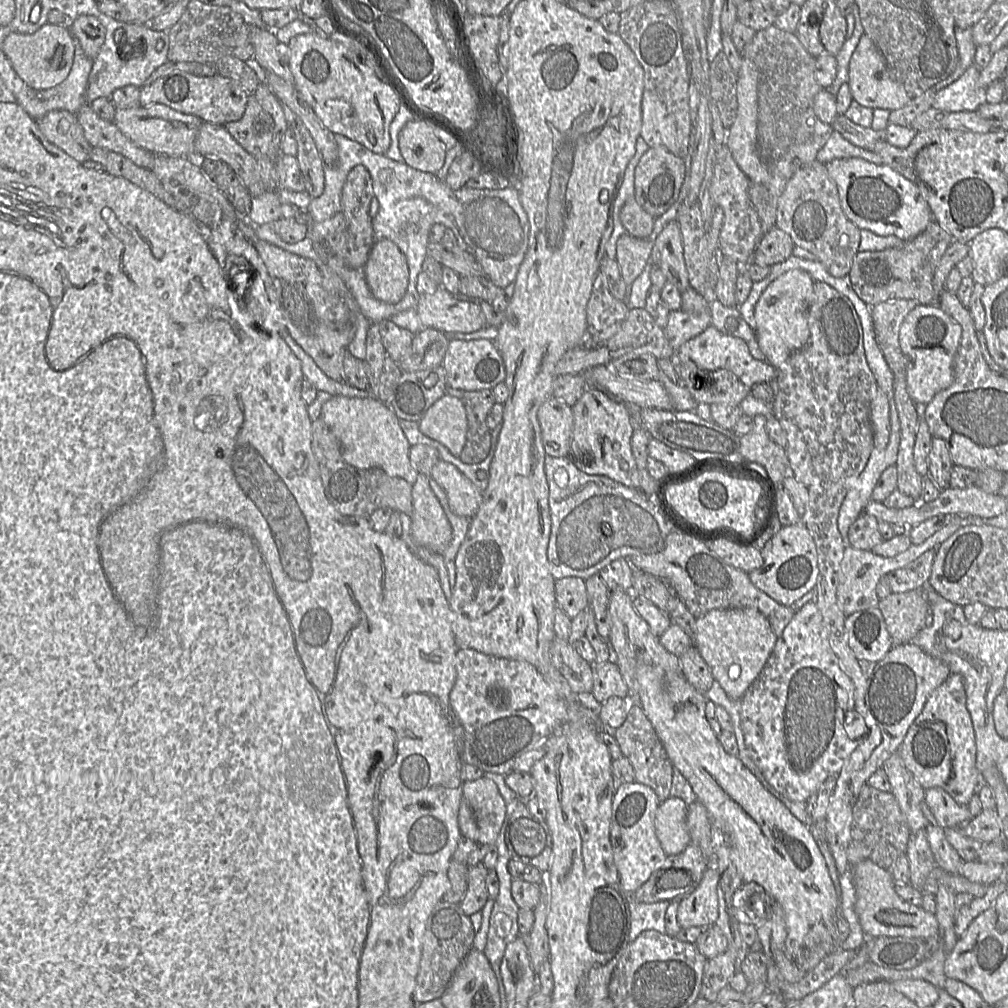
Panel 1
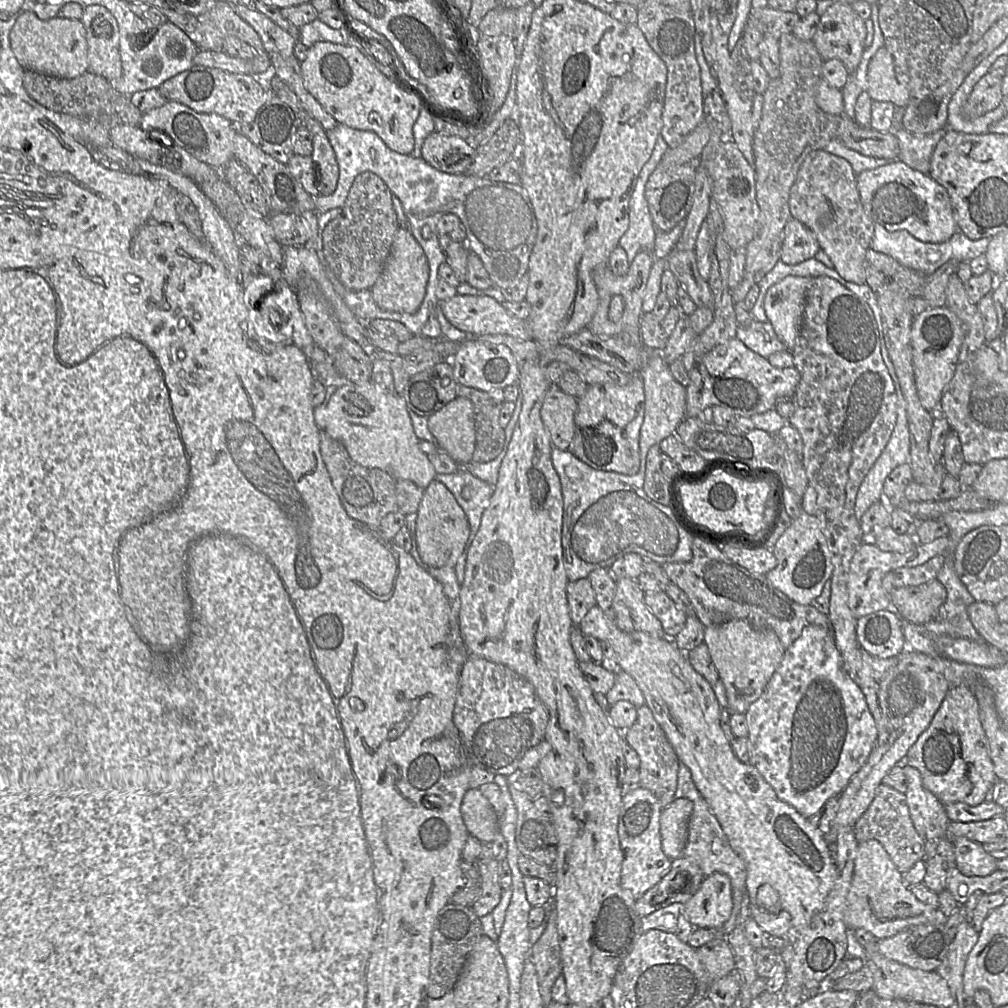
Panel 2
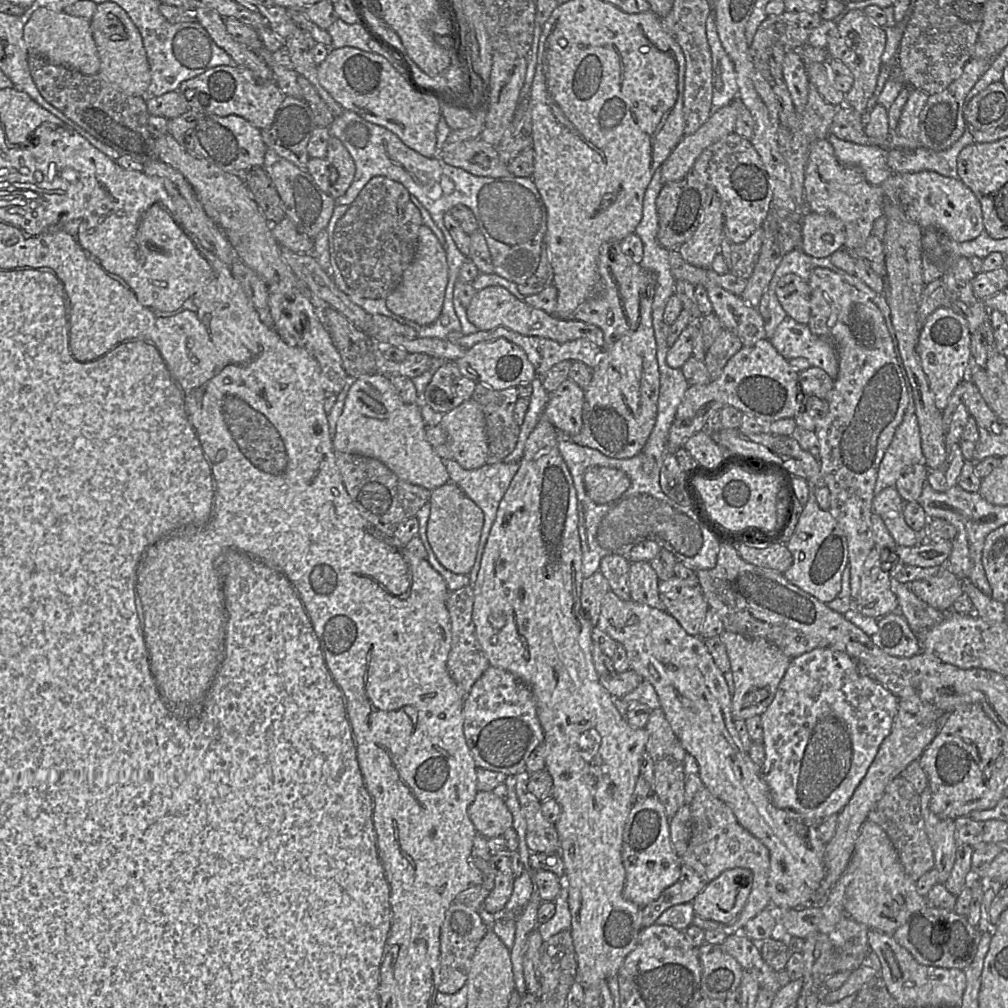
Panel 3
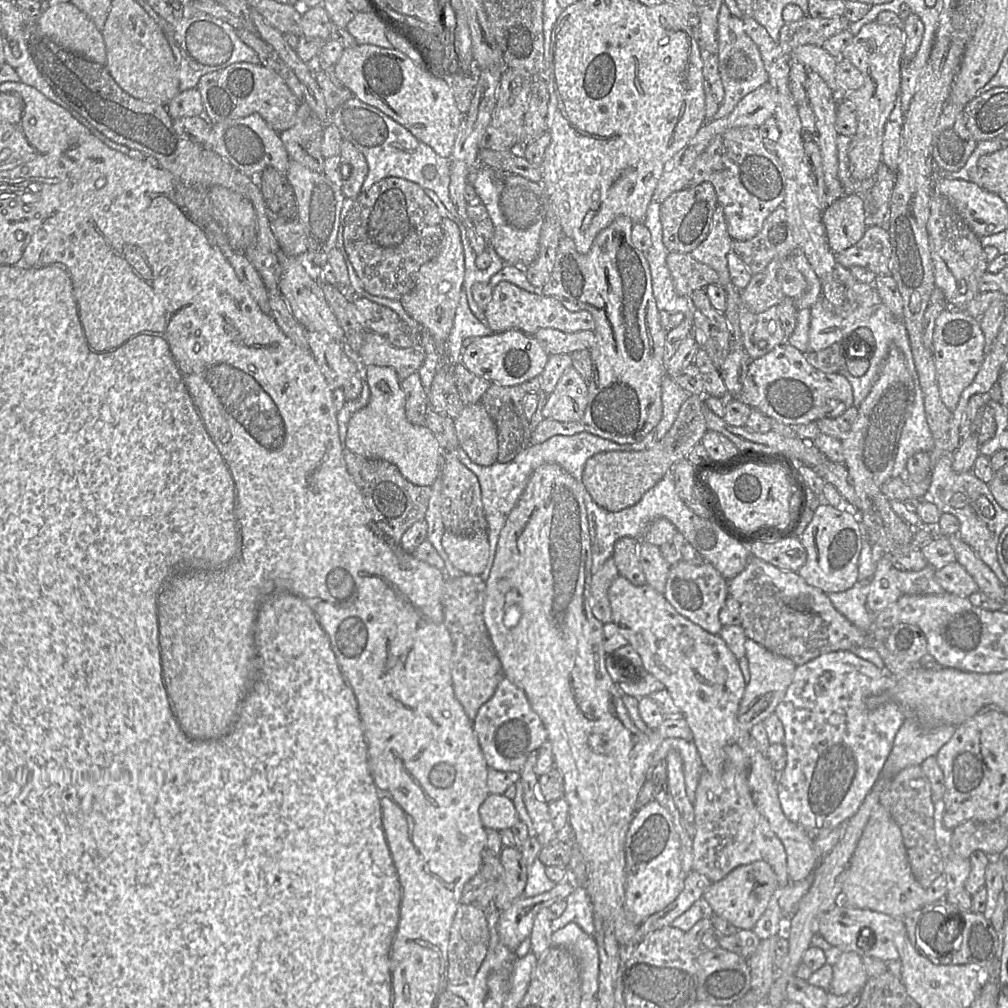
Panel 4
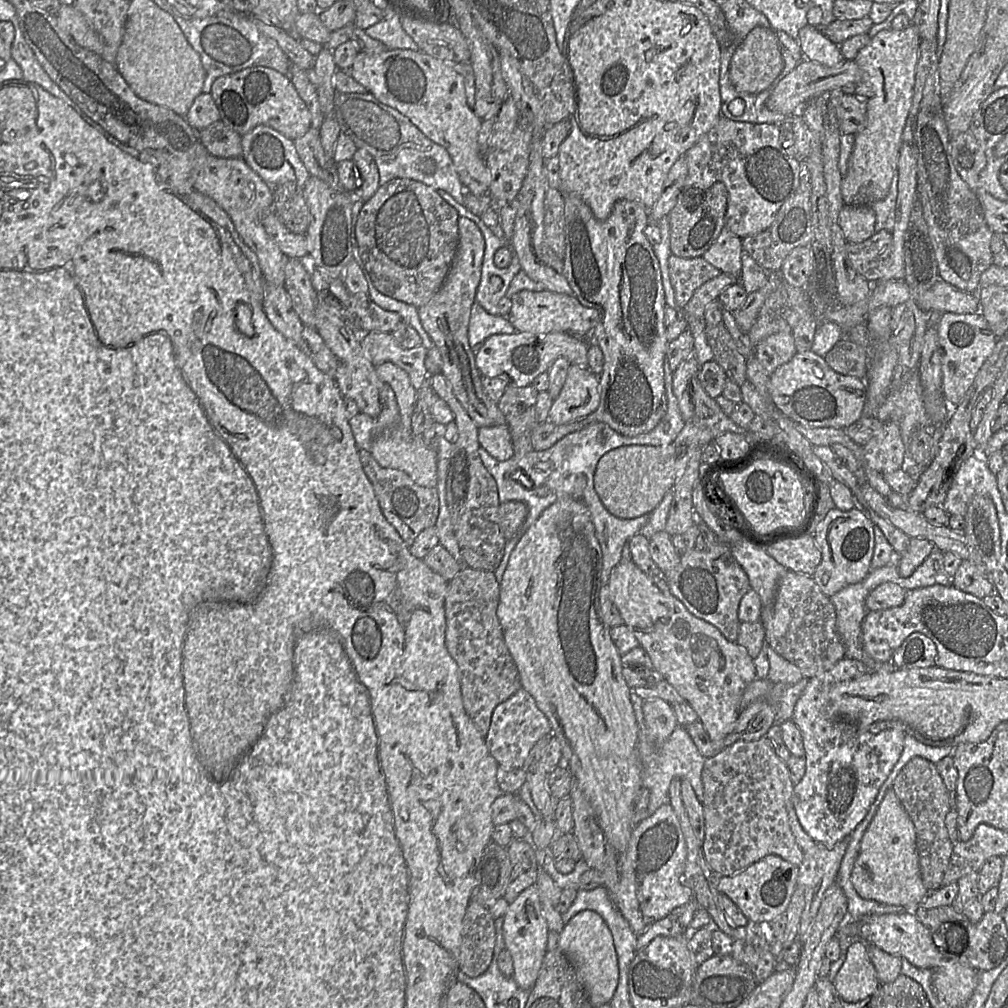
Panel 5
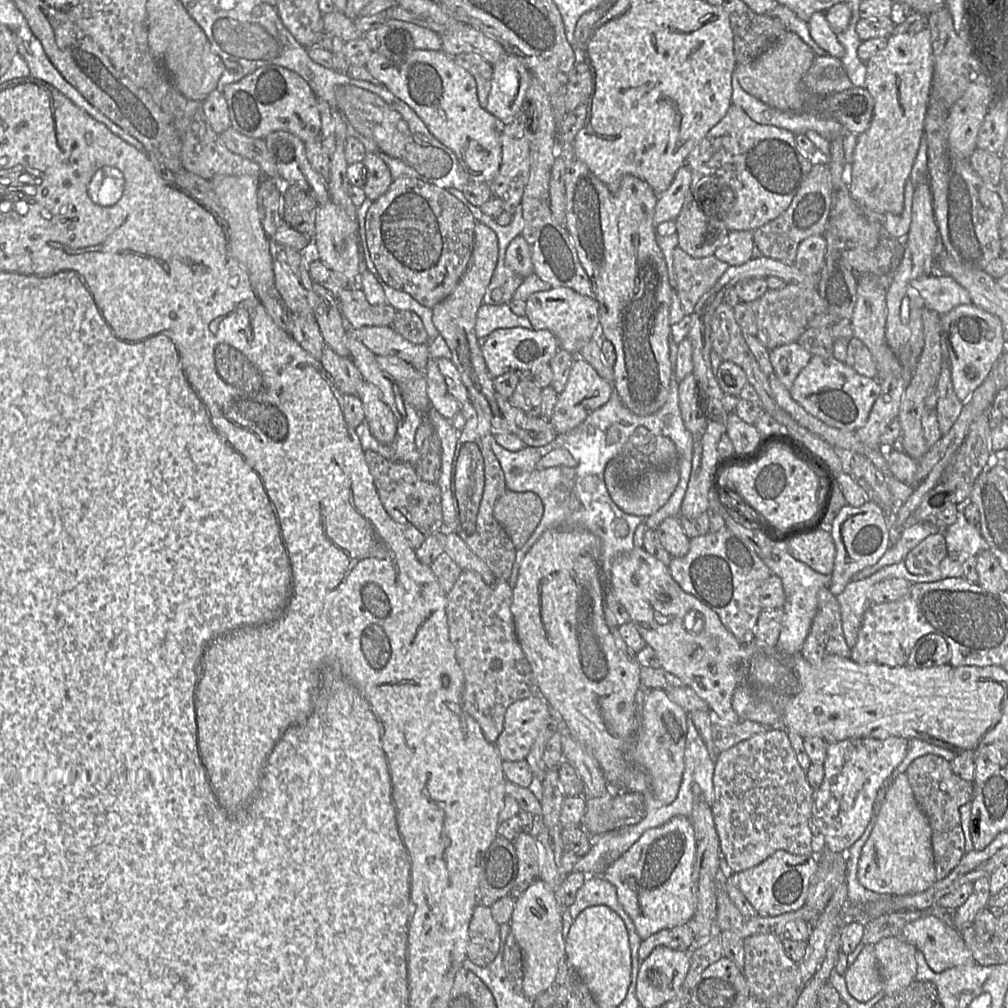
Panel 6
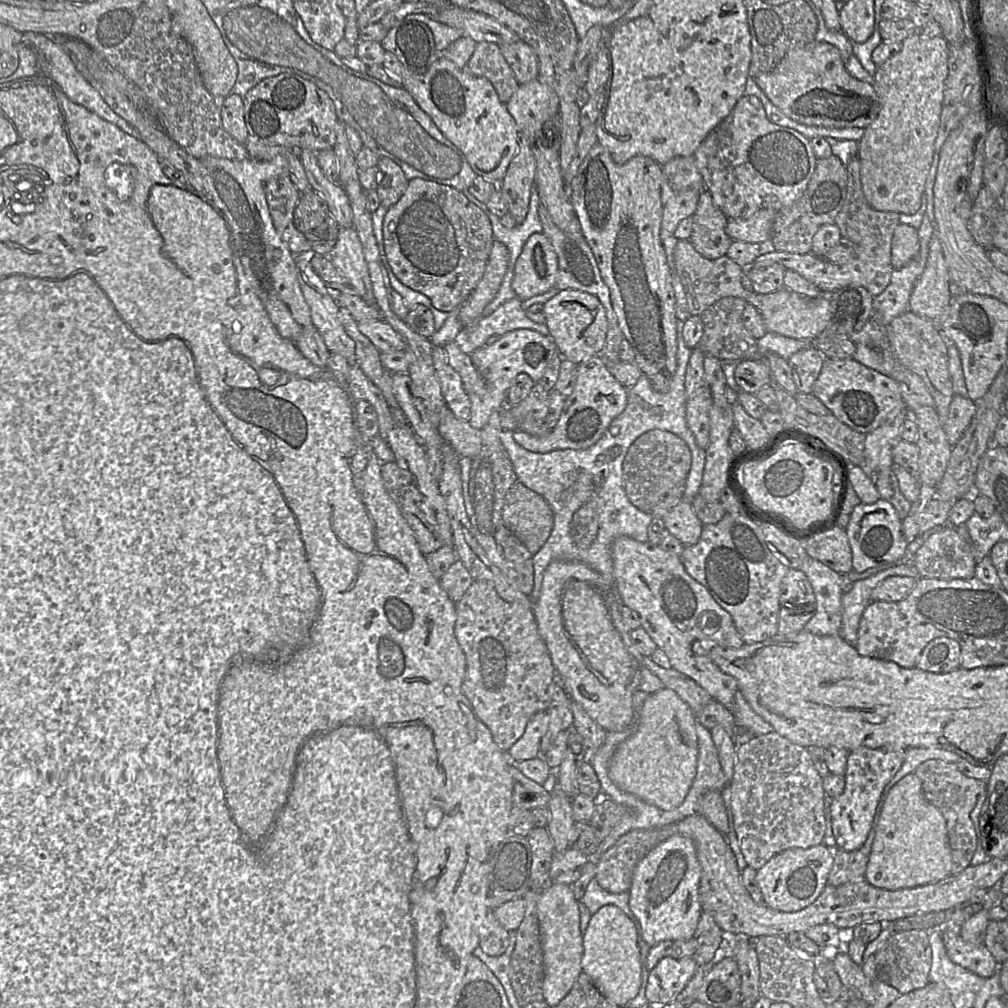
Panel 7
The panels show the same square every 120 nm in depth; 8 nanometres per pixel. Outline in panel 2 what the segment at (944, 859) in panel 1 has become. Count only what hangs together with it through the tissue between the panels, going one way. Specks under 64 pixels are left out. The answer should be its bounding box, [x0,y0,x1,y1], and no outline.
[950,837,998,877]

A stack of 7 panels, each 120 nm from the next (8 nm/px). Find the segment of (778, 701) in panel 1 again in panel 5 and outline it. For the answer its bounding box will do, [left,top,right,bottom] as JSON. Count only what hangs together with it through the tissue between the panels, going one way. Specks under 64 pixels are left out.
[791,656,904,846]

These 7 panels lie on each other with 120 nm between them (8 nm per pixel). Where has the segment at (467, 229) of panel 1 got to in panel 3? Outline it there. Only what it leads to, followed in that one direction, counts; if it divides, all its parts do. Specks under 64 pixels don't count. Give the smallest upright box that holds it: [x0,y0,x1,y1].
[329,110,547,340]

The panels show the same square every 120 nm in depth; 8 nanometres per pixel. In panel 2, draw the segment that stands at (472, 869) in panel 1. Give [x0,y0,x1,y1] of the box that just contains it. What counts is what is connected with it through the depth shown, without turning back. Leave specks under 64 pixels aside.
[471,859,503,917]

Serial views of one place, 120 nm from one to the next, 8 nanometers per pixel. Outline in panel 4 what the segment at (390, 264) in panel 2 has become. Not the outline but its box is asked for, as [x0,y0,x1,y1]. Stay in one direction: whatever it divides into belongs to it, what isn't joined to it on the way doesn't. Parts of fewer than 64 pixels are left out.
[400,217,465,345]

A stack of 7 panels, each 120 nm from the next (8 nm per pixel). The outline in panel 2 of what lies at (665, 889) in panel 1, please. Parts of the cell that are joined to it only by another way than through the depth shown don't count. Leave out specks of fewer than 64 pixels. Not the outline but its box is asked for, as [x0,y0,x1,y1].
[635,857,704,917]

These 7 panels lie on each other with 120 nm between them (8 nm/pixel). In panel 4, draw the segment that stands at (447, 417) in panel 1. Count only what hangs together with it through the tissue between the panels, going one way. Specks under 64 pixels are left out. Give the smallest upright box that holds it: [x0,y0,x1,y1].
[454,403,497,464]

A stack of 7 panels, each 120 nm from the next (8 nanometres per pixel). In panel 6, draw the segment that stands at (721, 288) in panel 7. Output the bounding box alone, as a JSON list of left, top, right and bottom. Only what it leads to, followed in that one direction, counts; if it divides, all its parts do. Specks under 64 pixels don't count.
[673,246,826,350]

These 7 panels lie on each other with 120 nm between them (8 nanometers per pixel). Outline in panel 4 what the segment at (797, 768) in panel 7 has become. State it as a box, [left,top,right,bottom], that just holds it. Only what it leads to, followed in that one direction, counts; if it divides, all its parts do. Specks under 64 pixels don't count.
[692,744,790,890]

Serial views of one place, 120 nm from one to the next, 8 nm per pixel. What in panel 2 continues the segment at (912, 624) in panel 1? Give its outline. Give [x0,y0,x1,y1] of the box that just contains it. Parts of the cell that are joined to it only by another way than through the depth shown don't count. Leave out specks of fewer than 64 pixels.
[890,579,947,624]

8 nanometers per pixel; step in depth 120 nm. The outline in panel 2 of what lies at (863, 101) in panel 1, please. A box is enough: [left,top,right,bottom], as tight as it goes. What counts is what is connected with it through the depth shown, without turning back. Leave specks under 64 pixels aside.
[866,44,914,108]

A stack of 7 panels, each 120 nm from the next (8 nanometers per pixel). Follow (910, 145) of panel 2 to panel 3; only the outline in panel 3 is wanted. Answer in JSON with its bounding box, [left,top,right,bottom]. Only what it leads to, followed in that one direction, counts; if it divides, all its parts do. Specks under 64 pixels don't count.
[888,131,976,178]

